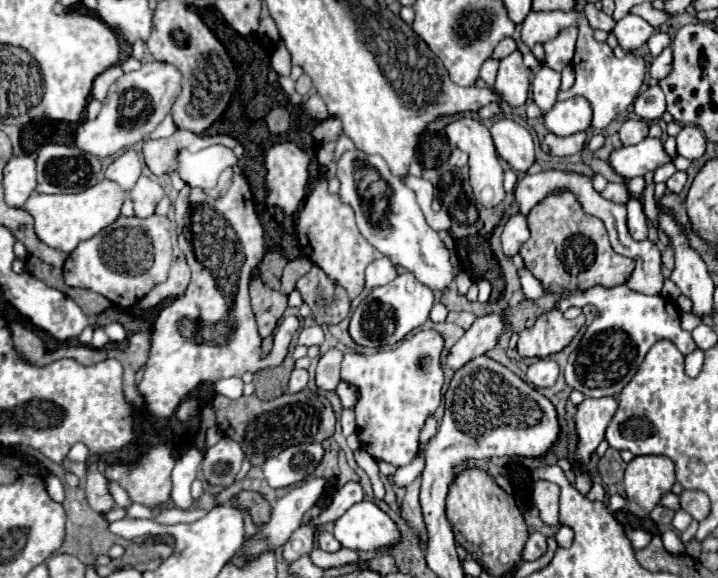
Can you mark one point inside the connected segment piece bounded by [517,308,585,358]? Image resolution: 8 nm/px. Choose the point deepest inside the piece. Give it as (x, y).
(551, 333)

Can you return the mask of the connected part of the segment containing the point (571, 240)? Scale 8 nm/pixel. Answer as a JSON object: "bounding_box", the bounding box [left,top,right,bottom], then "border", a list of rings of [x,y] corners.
{"bounding_box":[521,192,633,292],"border":[[[571,192],[549,196],[529,212],[531,238],[523,244],[521,256],[525,266],[537,276],[549,292],[575,292],[593,286],[613,288],[625,284],[633,272],[633,260],[613,252],[605,224],[583,212]]]}

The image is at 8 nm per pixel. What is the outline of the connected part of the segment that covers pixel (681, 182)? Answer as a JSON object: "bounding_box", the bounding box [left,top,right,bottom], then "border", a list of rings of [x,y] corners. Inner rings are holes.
{"bounding_box":[667,172,687,192],"border":[[[675,172],[669,180],[667,180],[667,188],[671,190],[671,192],[681,192],[683,190],[683,186],[685,186],[685,182],[687,182],[687,174],[685,172]]]}

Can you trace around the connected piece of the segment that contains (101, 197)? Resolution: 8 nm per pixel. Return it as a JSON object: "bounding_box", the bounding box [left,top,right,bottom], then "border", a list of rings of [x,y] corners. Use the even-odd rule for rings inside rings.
{"bounding_box":[25,180,125,254],"border":[[[101,180],[93,188],[77,194],[37,194],[33,192],[25,202],[25,210],[35,220],[35,232],[47,246],[71,254],[79,242],[93,238],[103,228],[111,226],[121,216],[121,206],[125,202],[125,192],[113,184],[113,180]]]}

